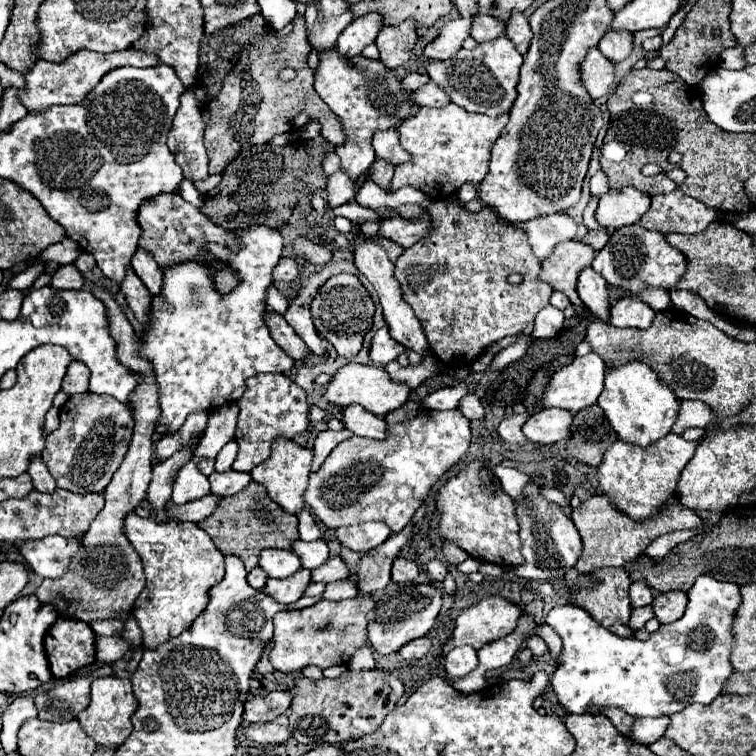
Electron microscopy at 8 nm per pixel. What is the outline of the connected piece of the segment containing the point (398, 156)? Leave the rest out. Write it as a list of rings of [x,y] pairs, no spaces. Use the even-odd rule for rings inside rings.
[[[379,130],[379,134],[373,136],[373,148],[375,148],[377,158],[393,166],[401,166],[411,160],[411,154],[407,154],[399,144],[397,130],[383,130],[383,132]]]

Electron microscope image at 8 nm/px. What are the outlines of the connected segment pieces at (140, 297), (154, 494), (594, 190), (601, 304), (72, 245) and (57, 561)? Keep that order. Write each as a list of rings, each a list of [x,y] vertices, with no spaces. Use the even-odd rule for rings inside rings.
[[[131,268],[127,270],[127,276],[121,284],[121,292],[125,294],[127,304],[133,310],[137,322],[141,326],[147,326],[149,324],[149,312],[151,312],[151,294]]]
[[[183,448],[181,452],[175,452],[169,460],[153,466],[153,478],[151,478],[149,492],[147,492],[147,500],[153,508],[163,508],[169,502],[171,486],[175,482],[177,470],[181,466],[185,466],[185,462],[191,458],[191,454],[193,454],[191,448]]]
[[[599,170],[599,172],[591,178],[589,186],[591,186],[591,194],[593,194],[593,196],[597,196],[597,198],[601,198],[603,194],[607,194],[607,192],[609,192],[609,180],[607,180],[605,172],[601,172],[601,170]]]
[[[585,268],[579,276],[577,282],[577,292],[583,300],[583,304],[601,320],[601,322],[609,322],[609,292],[607,292],[607,282],[605,278],[601,278],[601,274],[597,274],[591,268]]]
[[[65,238],[65,242],[57,242],[57,244],[47,246],[45,250],[41,250],[41,252],[35,256],[35,260],[43,262],[43,264],[55,262],[55,264],[63,266],[63,264],[73,264],[73,262],[77,260],[79,252],[81,252],[79,244],[77,244],[75,240],[71,240],[71,238]]]
[[[47,536],[33,542],[21,542],[19,552],[41,578],[59,578],[67,570],[69,558],[79,550],[79,544],[81,538],[67,540],[61,536]]]

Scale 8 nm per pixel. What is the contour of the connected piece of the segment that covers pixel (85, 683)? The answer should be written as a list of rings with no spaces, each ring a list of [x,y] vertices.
[[[67,678],[49,692],[35,696],[35,704],[41,720],[69,722],[75,720],[81,710],[89,706],[89,678]]]

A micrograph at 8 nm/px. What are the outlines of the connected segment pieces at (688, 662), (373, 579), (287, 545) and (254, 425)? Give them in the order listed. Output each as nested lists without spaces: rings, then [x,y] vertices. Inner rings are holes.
[[[699,576],[687,592],[687,610],[673,622],[649,634],[647,640],[619,638],[599,626],[577,604],[555,606],[545,618],[563,640],[559,666],[551,686],[569,714],[585,714],[591,708],[621,708],[639,716],[671,716],[689,704],[709,704],[721,692],[733,666],[729,654],[733,648],[733,622],[741,604],[739,586],[719,582],[711,576]]]
[[[409,522],[401,532],[391,534],[381,546],[369,550],[357,566],[357,586],[361,596],[369,596],[383,590],[391,582],[391,564],[399,550],[407,544],[413,532],[413,522]]]
[[[251,482],[245,488],[245,492],[223,498],[221,506],[213,512],[213,516],[199,522],[199,528],[203,528],[213,538],[213,542],[217,544],[217,548],[223,554],[239,556],[245,562],[245,568],[251,572],[253,568],[259,566],[261,550],[265,550],[265,548],[291,550],[293,542],[299,540],[297,524],[299,524],[297,516],[291,516],[285,510],[281,510],[281,506],[277,506],[269,498],[265,486]]]
[[[255,374],[247,378],[247,390],[237,400],[237,406],[239,420],[235,442],[239,444],[239,454],[233,462],[233,470],[237,472],[251,472],[257,464],[269,458],[275,438],[293,440],[297,434],[305,432],[309,424],[307,394],[285,374]]]

